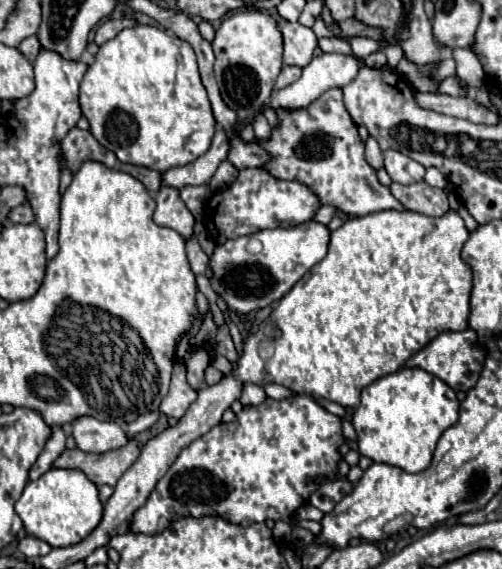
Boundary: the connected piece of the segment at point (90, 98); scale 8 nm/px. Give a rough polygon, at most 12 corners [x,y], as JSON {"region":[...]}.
{"region":[[103,43],[79,93],[93,137],[159,173],[215,135],[189,43]]}

